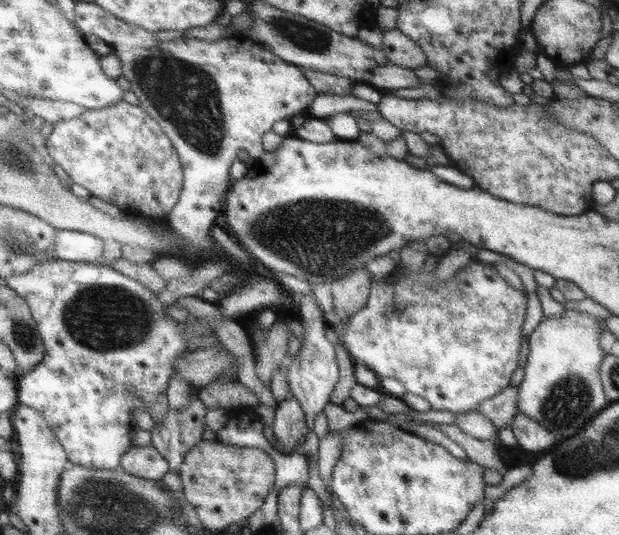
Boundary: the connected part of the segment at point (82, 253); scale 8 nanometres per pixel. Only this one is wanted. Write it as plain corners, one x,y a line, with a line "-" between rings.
60,230
55,250
58,259
104,264
104,240
86,232

